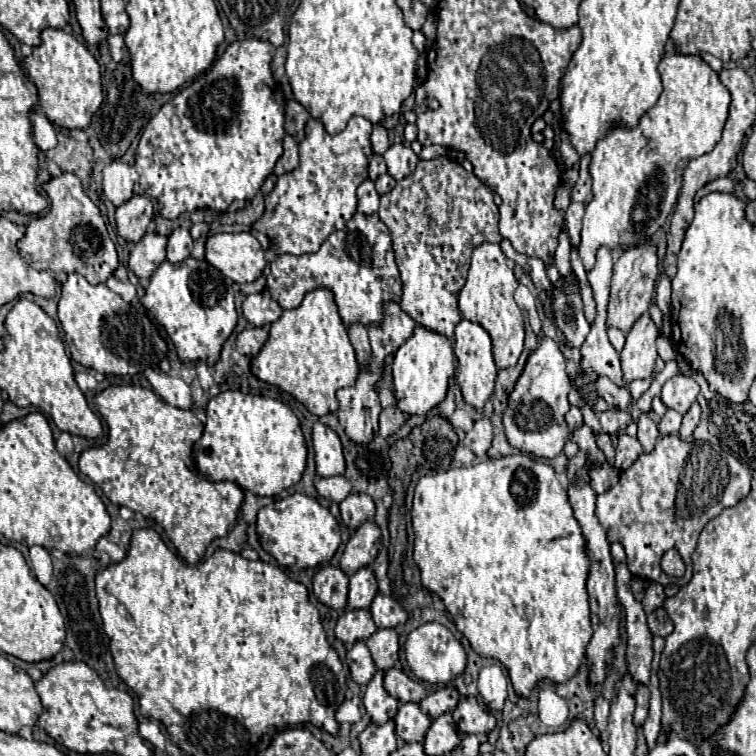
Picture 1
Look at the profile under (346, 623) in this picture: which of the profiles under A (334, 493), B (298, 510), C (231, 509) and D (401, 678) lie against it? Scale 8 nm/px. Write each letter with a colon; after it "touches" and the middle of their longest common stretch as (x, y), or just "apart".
A: apart
B: apart
C: apart
D: apart

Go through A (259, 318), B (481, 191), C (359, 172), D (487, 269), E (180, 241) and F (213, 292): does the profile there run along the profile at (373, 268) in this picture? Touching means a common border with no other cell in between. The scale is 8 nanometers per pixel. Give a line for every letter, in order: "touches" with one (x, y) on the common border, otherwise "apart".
A: touches (273, 298)
B: touches (393, 254)
C: touches (320, 245)
D: apart
E: apart
F: apart

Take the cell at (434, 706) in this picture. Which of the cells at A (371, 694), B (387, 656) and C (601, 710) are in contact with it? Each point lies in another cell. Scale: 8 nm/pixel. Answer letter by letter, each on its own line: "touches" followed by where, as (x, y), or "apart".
A: apart
B: apart
C: apart

